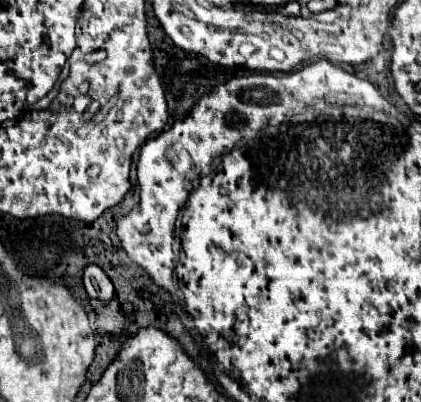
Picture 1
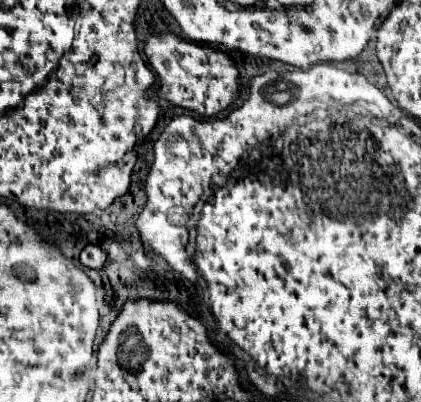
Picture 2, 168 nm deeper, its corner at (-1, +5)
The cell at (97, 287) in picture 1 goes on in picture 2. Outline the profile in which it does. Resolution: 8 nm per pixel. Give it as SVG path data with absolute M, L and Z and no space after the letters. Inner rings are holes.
M87 244L81 252L81 264L87 268L101 268L107 260L107 252L97 244Z

